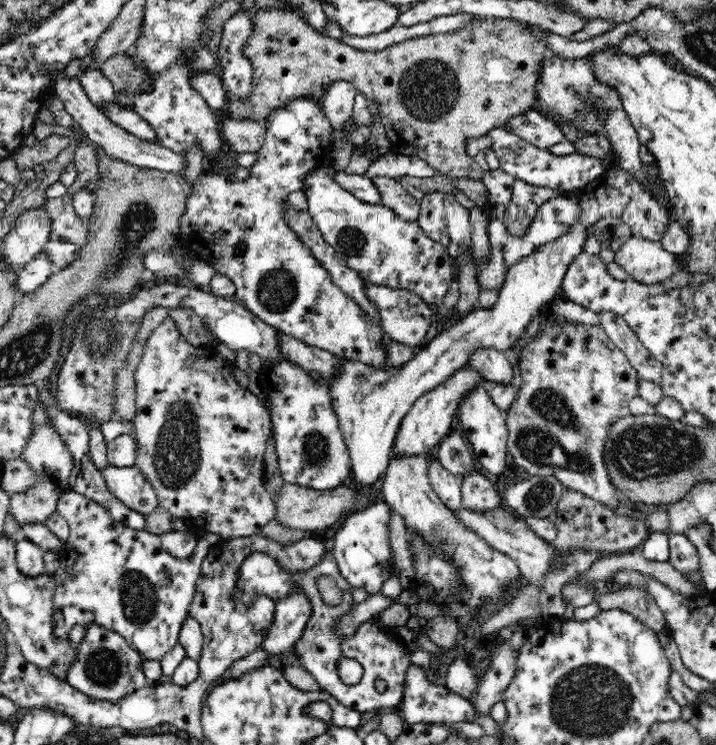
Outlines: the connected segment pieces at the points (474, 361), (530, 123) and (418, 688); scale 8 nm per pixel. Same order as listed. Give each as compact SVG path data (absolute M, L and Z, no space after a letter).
M492 348L476 350L467 363L481 374L485 381L502 383L505 386L515 382L516 369L506 360L506 356Z
M532 108L514 116L508 123L514 135L544 150L567 140L558 124Z
M410 665L405 674L404 694L400 704L399 714L408 724L426 722L428 724L450 724L456 722L475 722L476 709L466 698L455 692L450 692L446 686L440 686L426 677L424 668Z

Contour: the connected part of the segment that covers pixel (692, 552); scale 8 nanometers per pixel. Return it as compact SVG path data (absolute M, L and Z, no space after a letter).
M672 533L669 536L669 559L667 560L680 574L690 576L696 570L699 570L700 557L698 549L694 547L692 541L684 534Z

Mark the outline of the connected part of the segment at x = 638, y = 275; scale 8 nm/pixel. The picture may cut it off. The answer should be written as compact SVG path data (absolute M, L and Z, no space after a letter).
M632 235L614 254L616 264L644 284L670 280L678 271L678 256L663 250L660 241Z

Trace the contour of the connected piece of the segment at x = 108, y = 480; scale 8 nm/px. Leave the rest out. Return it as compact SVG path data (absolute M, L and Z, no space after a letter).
M108 466L101 473L108 490L127 507L147 515L159 504L152 485L136 466Z

